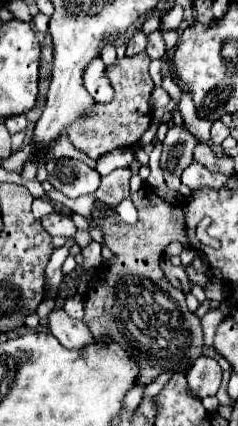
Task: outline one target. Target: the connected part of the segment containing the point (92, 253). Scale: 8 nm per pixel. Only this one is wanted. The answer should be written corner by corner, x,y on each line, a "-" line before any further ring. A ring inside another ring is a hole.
92,241
84,251
82,251
82,257
84,257
84,267
86,269
98,269
102,259
100,259
100,245
96,241

